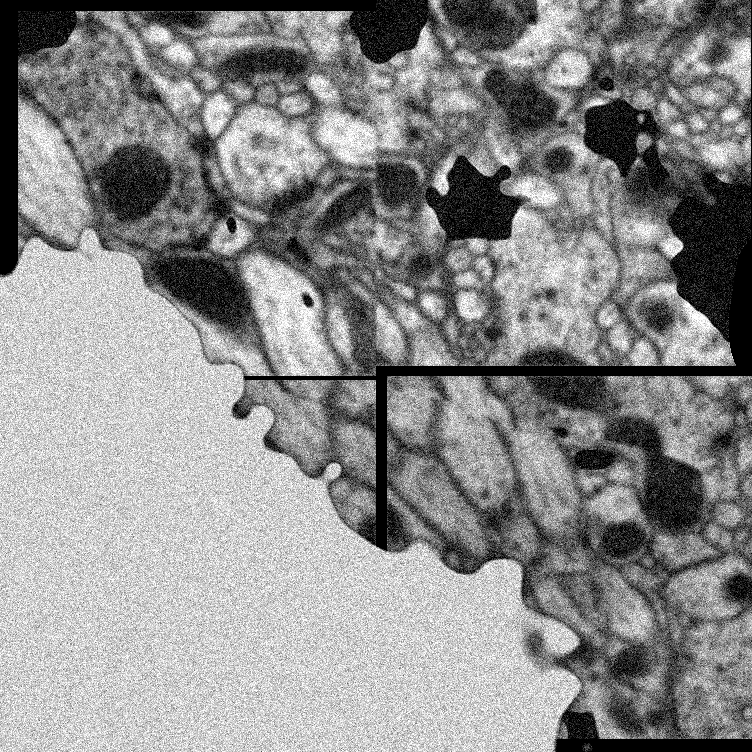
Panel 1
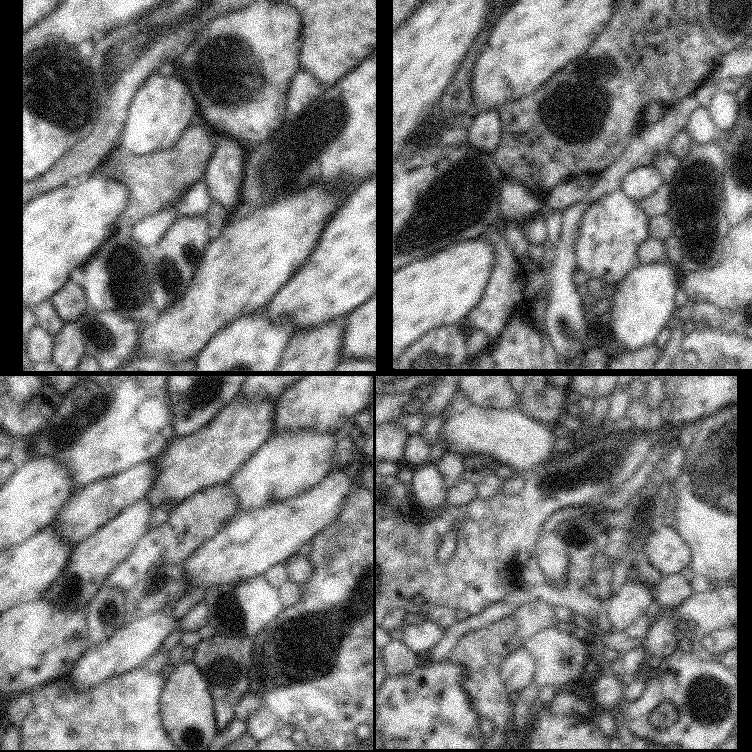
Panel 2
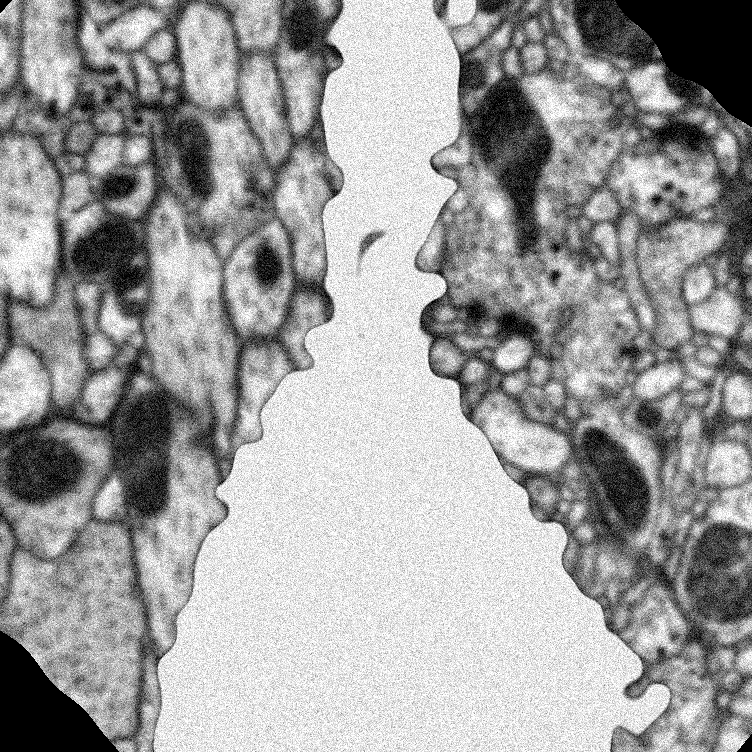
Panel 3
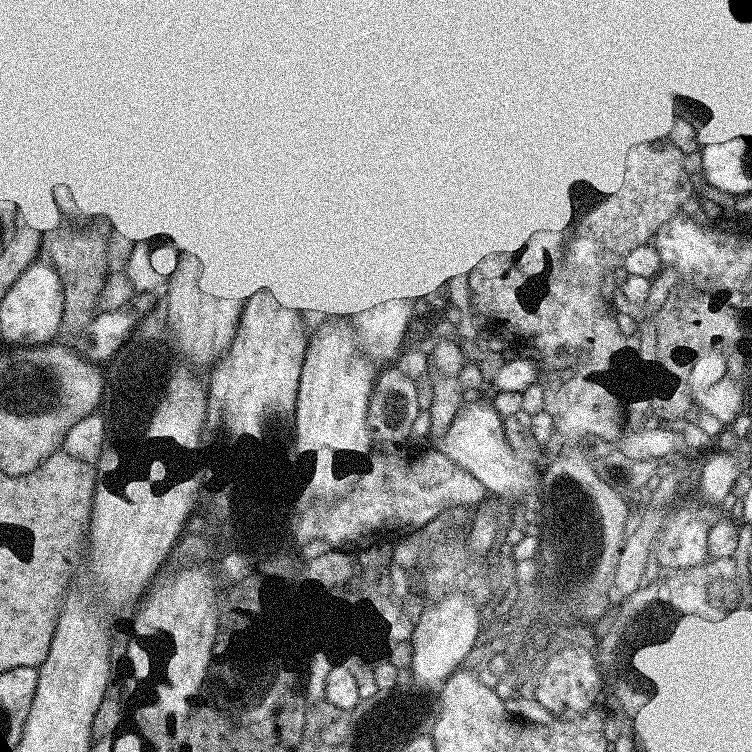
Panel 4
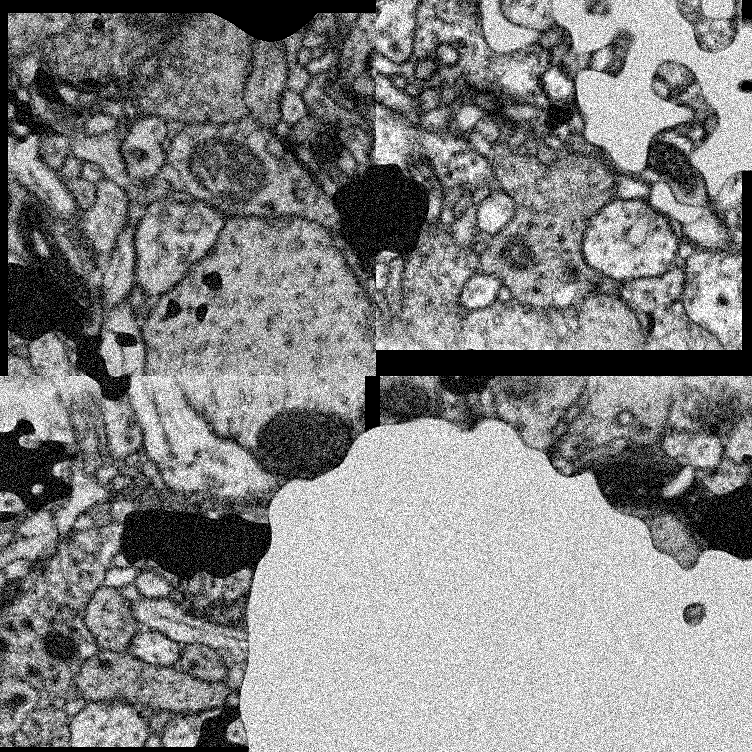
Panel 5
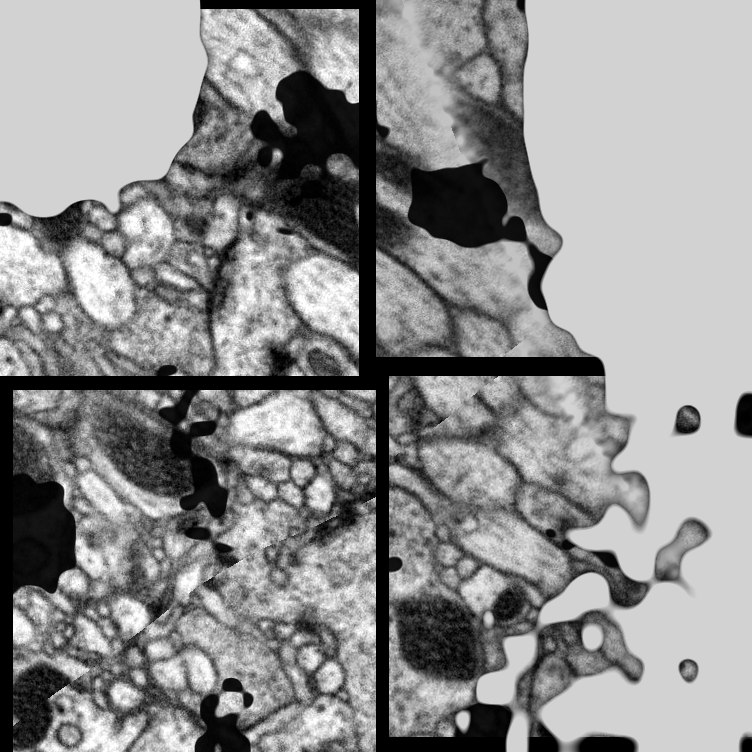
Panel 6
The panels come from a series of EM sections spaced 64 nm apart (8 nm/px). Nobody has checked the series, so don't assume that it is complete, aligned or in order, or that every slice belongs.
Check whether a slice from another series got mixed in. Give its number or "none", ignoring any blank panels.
5

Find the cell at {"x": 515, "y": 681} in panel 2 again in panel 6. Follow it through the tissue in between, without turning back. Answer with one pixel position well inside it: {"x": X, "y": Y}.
{"x": 200, "y": 676}

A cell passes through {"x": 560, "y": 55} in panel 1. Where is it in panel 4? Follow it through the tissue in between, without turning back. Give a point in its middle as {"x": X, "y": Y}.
{"x": 682, "y": 541}

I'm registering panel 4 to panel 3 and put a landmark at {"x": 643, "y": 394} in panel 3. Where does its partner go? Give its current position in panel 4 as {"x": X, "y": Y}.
{"x": 624, "y": 452}

